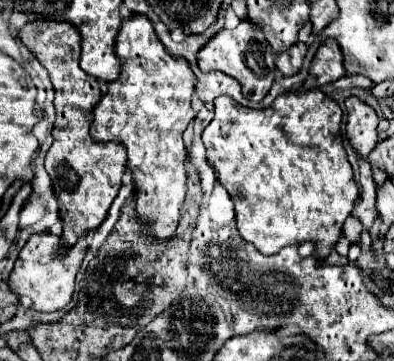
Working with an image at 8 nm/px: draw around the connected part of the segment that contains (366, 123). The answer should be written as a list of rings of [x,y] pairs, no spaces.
[[[347,97],[347,137],[361,157],[367,157],[377,145],[377,113],[359,97]]]

